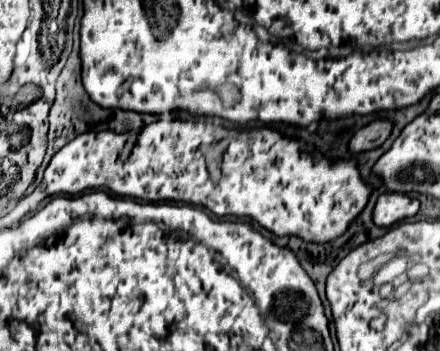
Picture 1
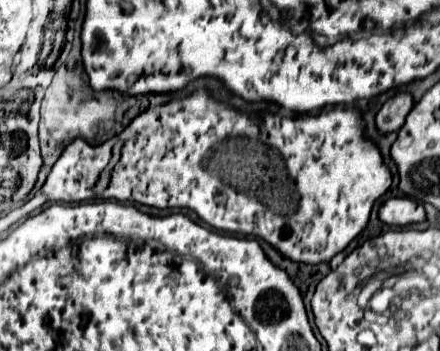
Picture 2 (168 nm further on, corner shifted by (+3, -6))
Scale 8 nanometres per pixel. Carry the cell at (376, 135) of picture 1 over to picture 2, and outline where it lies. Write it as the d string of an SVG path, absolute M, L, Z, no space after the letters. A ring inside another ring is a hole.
M398 92L396 96L392 96L390 100L384 102L384 106L380 108L378 116L376 116L376 126L382 134L388 132L396 132L402 128L408 112L412 110L414 100L408 92Z

